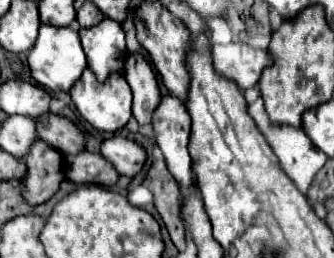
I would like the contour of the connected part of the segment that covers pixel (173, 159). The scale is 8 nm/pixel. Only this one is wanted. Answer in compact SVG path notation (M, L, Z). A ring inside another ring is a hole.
M164 95L154 111L154 139L166 157L168 171L182 189L192 185L192 161L188 153L190 115L180 99Z

